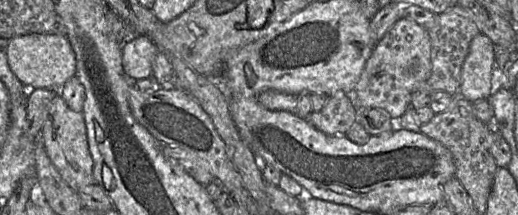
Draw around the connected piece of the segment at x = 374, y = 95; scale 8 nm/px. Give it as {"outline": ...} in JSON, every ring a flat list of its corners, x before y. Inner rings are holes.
{"outline":[[400,18,377,42,351,96,358,108,382,109,393,120,399,120,411,107,411,95,417,84,427,83,431,68,428,31,411,19]]}

